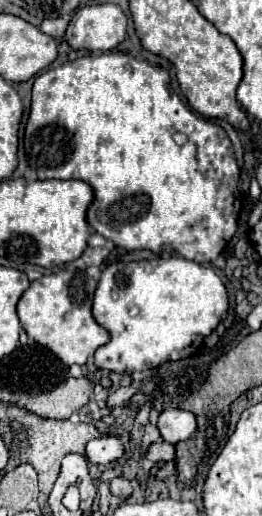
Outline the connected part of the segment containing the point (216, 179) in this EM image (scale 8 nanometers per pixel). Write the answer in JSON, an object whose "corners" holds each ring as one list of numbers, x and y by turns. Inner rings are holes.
{"corners":[[120,52,90,54,90,56,76,58,74,62,66,62,58,68,44,70,36,76,34,86,32,86,30,116,28,116,26,130,24,130,24,150,26,150,28,166,36,172,36,176,40,180,50,180,50,178,60,178,60,180,76,178,78,180,80,178,80,180,84,180,86,184,92,186,94,200,88,206,86,220,96,234,104,236,106,240,112,240,118,248,124,248,124,250,144,250,146,248,146,250,152,250,152,252,172,252,172,254,184,256,188,260,194,260,198,264,204,264,204,262,212,262,218,254,222,254,226,244,236,234,238,214,242,210,242,198,240,198,240,192,238,192,240,168,238,168,238,162,234,158,232,142,226,136,224,128,220,124,212,122,212,120,192,116,192,112,178,100,178,96,168,92,168,84,170,84,170,76,164,68,158,68,154,64,148,64,146,60,136,60,136,58,132,58,128,54,120,54],[174,132,188,134,188,142,178,146,172,138]]}

